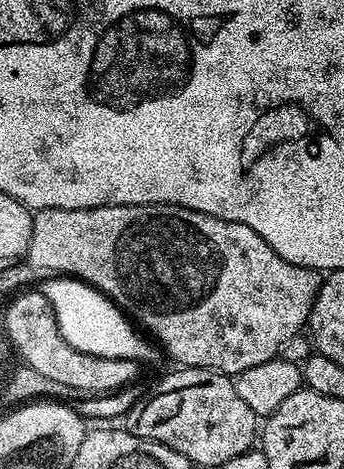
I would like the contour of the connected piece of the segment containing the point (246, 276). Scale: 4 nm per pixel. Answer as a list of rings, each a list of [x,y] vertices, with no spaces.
[[[165,203],[110,205],[94,209],[46,209],[35,212],[32,216],[32,236],[26,259],[40,271],[57,273],[59,276],[72,276],[73,279],[79,279],[88,283],[89,286],[95,287],[106,298],[111,299],[133,324],[143,328],[159,344],[163,354],[176,362],[173,364],[184,367],[207,367],[209,371],[219,371],[220,374],[229,377],[242,373],[242,369],[262,365],[262,361],[277,358],[282,345],[286,345],[286,341],[290,341],[290,337],[299,335],[305,330],[308,314],[312,311],[322,282],[321,272],[286,261],[278,253],[274,253],[274,249],[270,249],[270,245],[266,245],[266,241],[262,241],[262,237],[258,237],[258,233],[254,233],[254,229],[250,229],[250,225],[242,225],[238,221],[222,221],[218,217],[198,213],[194,209]]]

